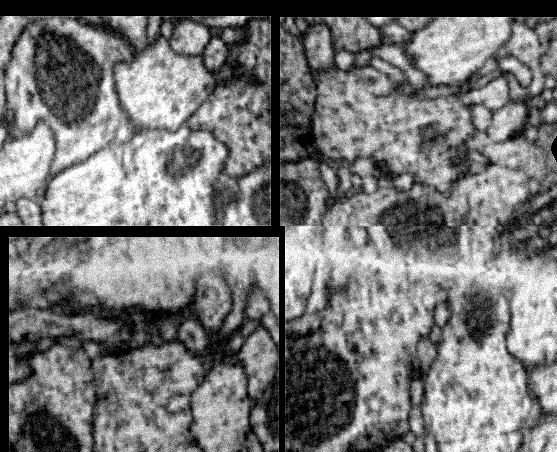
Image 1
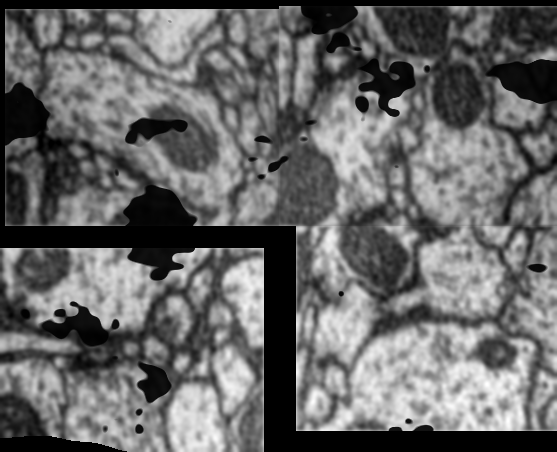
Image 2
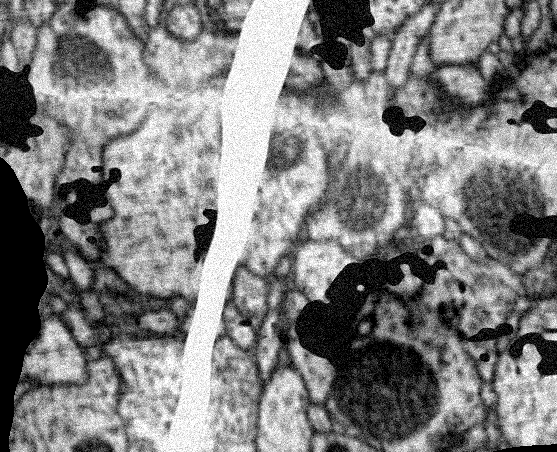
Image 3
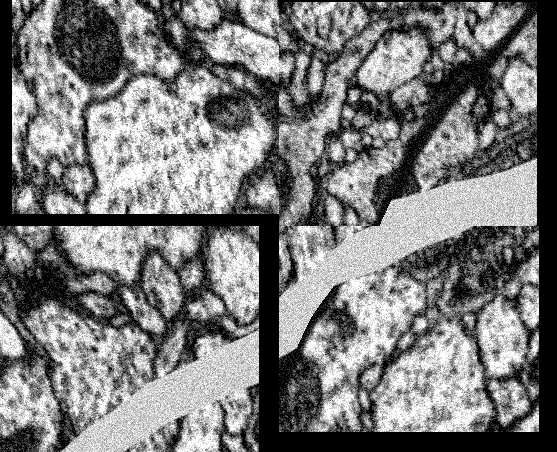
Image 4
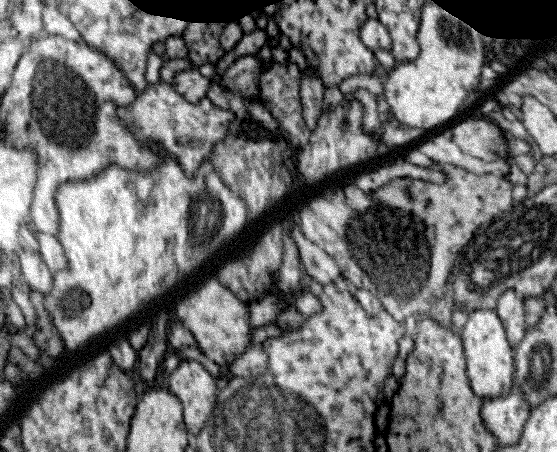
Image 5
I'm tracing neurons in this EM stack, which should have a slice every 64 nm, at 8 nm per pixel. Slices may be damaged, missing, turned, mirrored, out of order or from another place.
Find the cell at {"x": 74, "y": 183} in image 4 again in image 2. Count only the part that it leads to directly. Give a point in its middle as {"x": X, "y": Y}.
{"x": 334, "y": 378}

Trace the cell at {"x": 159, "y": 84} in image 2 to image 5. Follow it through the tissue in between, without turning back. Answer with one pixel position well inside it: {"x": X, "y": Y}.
{"x": 339, "y": 157}

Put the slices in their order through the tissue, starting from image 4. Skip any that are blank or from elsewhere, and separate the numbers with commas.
4, 3, 5, 1, 2

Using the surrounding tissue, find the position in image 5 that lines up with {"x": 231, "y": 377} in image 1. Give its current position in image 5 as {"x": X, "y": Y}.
{"x": 167, "y": 399}

